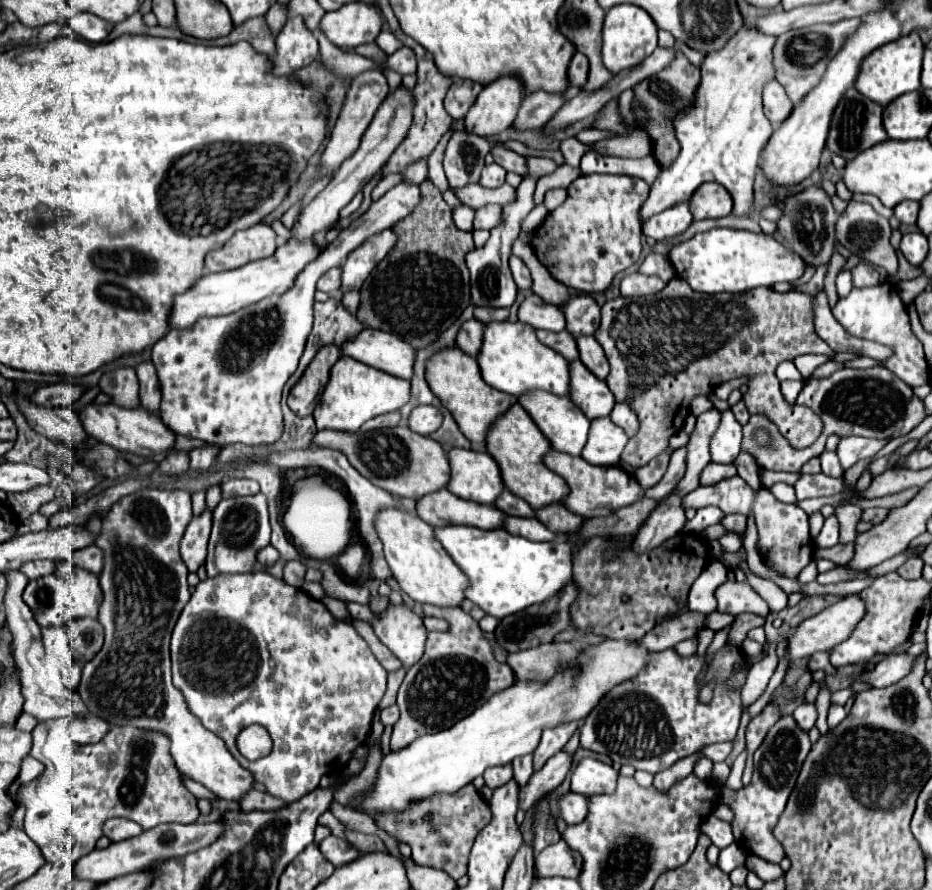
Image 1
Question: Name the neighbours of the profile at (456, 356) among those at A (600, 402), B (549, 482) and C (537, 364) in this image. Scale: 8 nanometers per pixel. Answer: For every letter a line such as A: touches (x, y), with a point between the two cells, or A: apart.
A: apart
B: touches (498, 420)
C: touches (491, 385)

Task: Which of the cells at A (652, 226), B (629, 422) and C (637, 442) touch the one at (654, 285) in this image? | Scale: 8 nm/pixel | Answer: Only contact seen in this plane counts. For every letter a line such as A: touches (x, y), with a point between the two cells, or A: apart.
A: apart
B: apart
C: touches (644, 295)

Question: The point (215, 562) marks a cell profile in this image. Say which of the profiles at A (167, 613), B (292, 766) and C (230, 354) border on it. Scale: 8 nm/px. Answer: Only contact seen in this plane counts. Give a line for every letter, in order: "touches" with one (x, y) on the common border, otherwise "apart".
A: apart
B: touches (234, 572)
C: apart

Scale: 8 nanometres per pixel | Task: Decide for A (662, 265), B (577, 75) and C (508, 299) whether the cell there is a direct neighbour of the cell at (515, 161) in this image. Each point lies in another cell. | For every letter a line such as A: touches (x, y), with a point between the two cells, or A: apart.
A: apart
B: apart
C: touches (526, 166)

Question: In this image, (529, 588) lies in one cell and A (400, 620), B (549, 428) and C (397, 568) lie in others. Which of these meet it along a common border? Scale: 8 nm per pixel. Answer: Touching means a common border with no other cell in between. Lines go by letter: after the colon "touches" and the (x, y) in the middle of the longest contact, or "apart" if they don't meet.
A: apart
B: apart
C: touches (453, 561)

